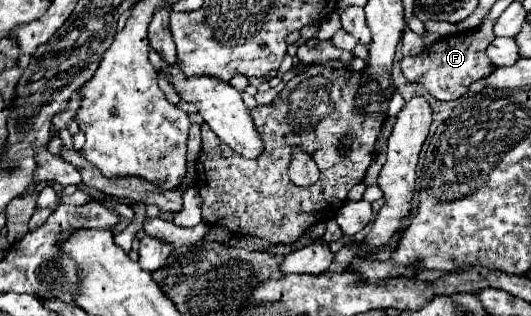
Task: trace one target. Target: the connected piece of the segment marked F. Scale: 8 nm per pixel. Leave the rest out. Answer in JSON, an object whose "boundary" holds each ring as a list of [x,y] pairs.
{"boundary":[[[495,20],[485,22],[474,30],[457,34],[457,36],[449,36],[449,38],[441,38],[435,44],[427,46],[417,56],[405,56],[400,61],[403,76],[407,78],[407,82],[425,86],[425,90],[437,100],[457,100],[457,98],[461,98],[473,82],[489,76],[495,68],[495,64],[485,56],[487,46],[495,40],[493,26],[495,26]]]}

